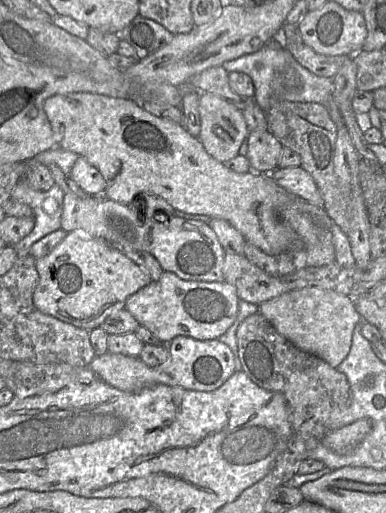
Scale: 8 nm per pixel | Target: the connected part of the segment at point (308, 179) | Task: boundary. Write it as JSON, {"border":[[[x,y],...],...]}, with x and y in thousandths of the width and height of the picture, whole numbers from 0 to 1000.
{"border":[[[780,324],[718,327],[697,341],[744,374],[811,400],[837,404],[837,388],[811,345]]]}

